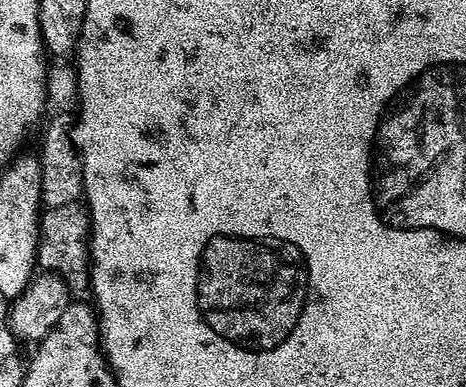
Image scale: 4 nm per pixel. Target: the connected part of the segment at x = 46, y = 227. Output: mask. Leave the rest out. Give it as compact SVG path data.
M81 201L63 203L63 207L46 208L41 213L41 240L37 243L37 264L43 270L54 269L61 273L64 288L74 298L85 299L91 293L91 222L88 208Z

